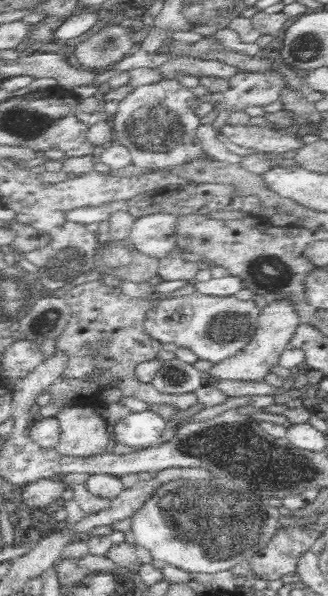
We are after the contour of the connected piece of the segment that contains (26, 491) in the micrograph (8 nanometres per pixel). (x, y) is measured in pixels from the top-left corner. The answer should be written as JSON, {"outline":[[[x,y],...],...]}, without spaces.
{"outline":[[[43,475],[39,480],[28,483],[19,490],[20,500],[27,508],[42,509],[61,499],[65,490],[66,487],[62,483]]]}

